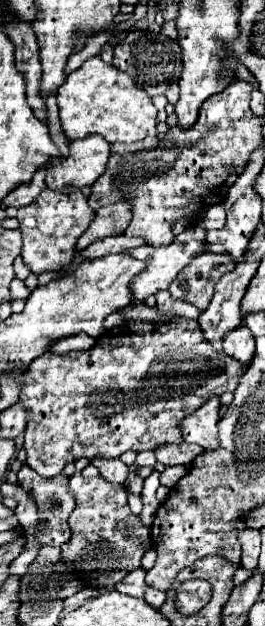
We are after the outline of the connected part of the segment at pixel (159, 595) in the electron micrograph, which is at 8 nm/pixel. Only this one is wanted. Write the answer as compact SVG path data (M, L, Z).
M147 587L145 589L145 597L143 597L153 609L159 609L161 607L161 603L165 603L165 599L167 599L167 595L163 593L163 591L155 591L155 589L151 589L151 587Z

